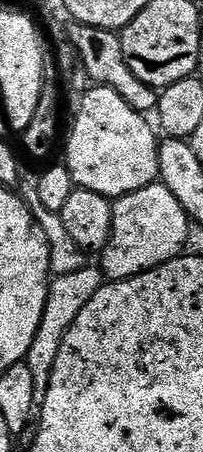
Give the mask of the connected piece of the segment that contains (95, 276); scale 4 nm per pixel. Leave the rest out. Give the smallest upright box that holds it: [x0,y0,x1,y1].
[25,265,105,407]

